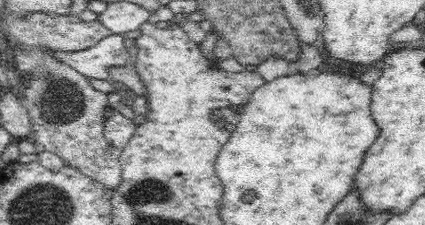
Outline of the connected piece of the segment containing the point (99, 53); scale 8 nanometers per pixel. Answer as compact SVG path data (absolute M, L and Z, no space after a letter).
M111 34L87 49L75 54L59 54L59 61L65 62L75 71L88 78L111 80L109 68L118 68L127 63L129 48L125 47L123 35Z

